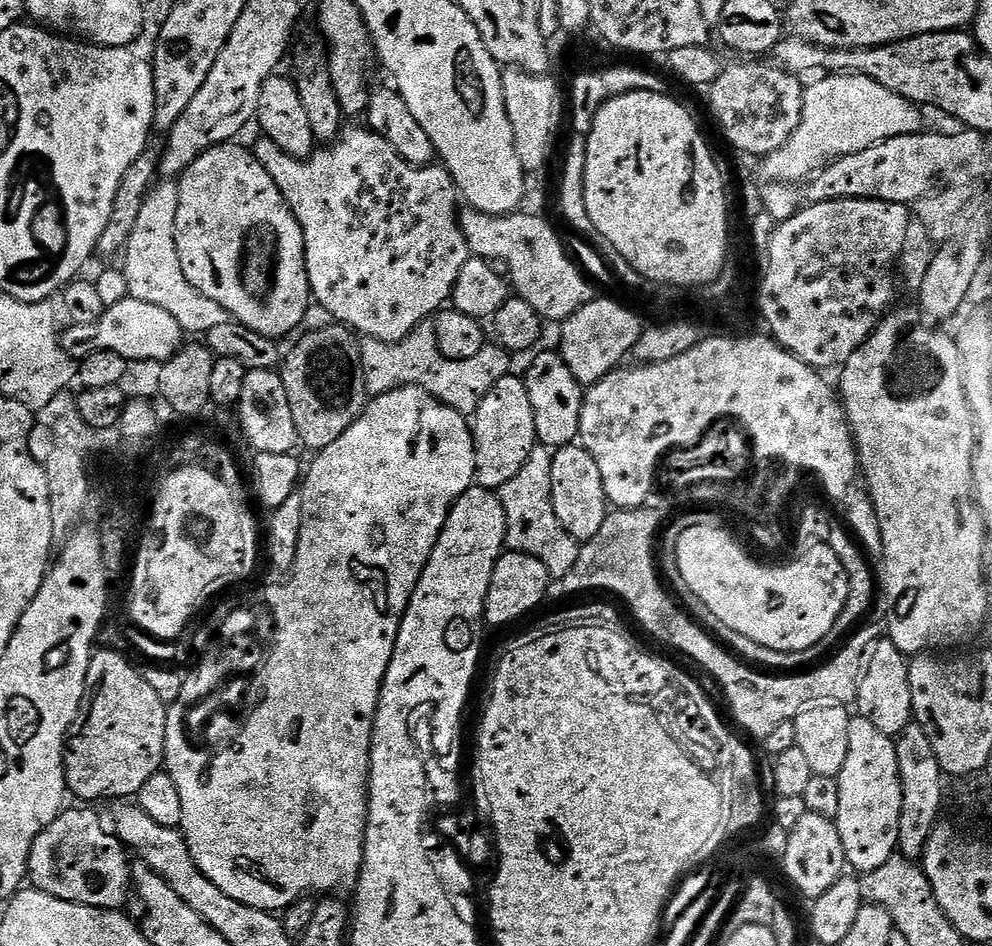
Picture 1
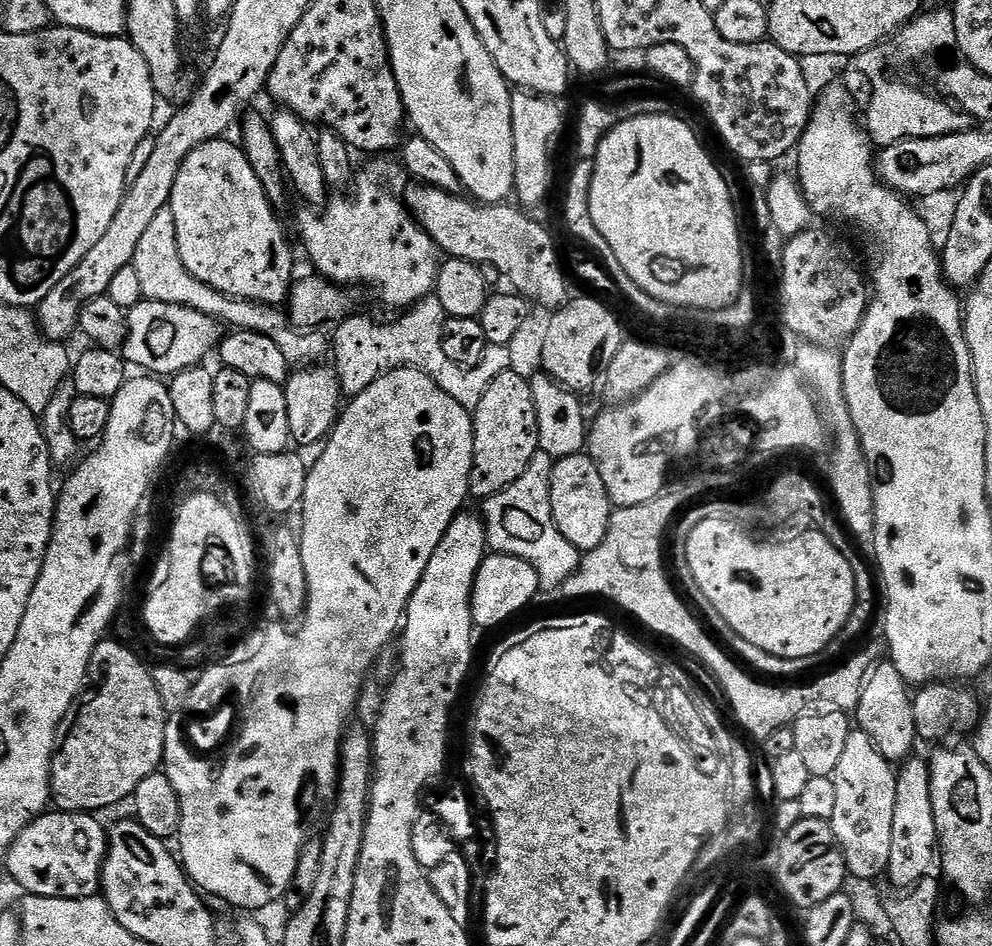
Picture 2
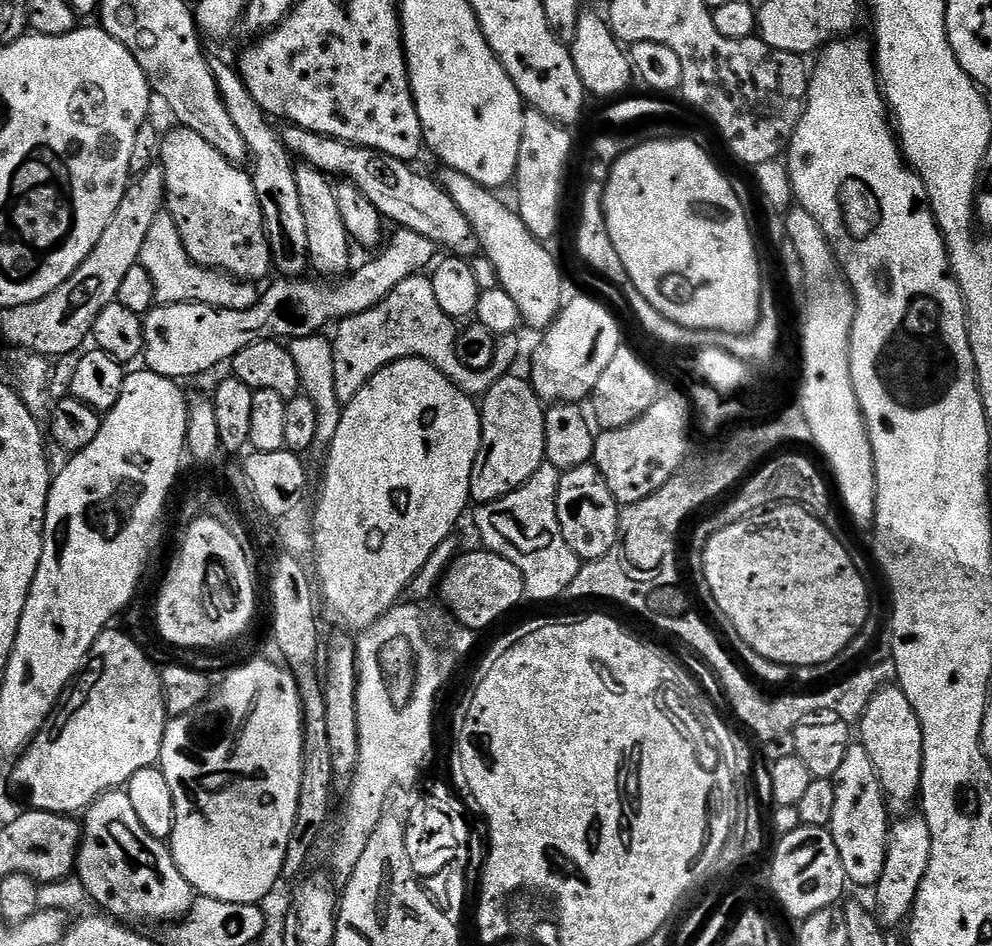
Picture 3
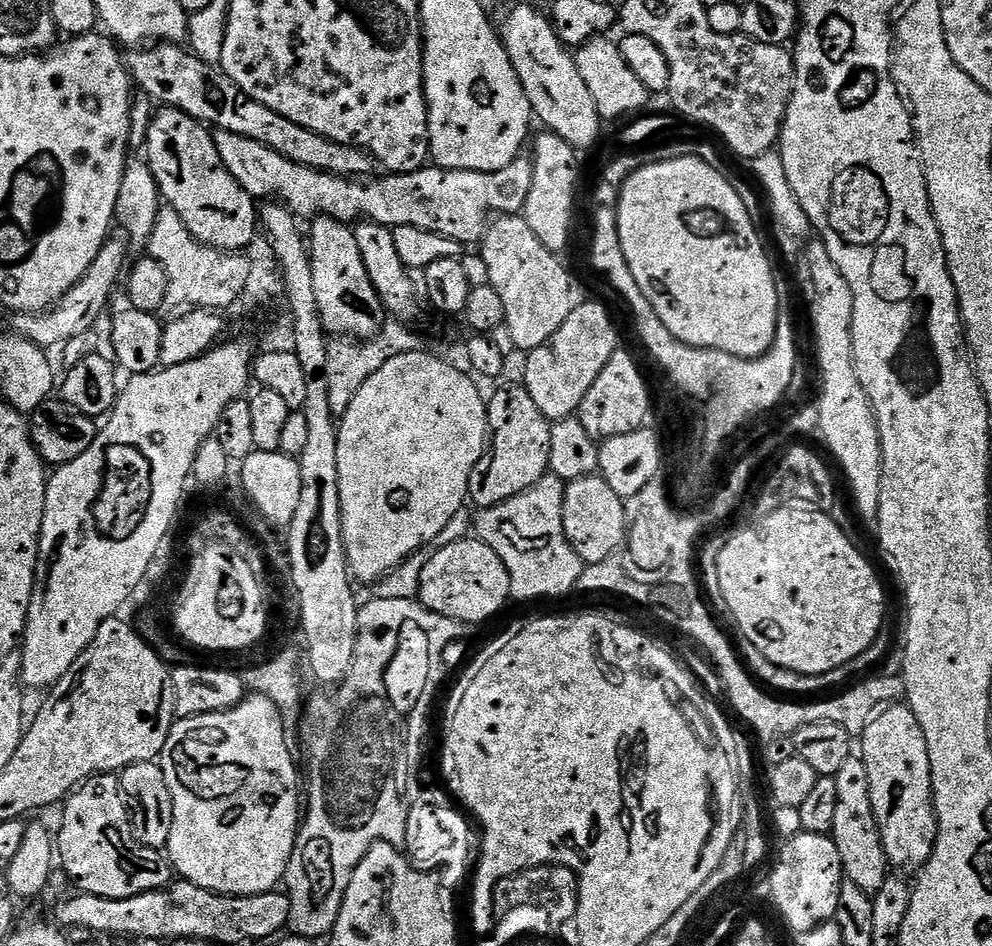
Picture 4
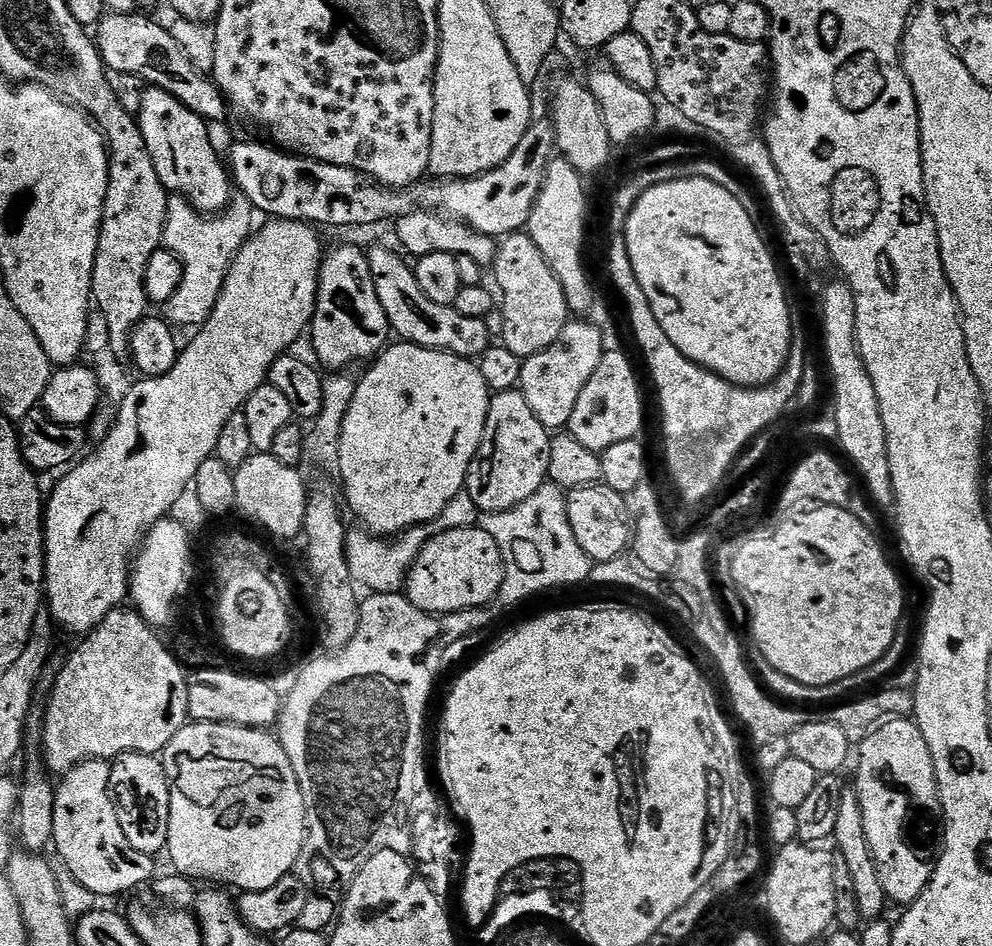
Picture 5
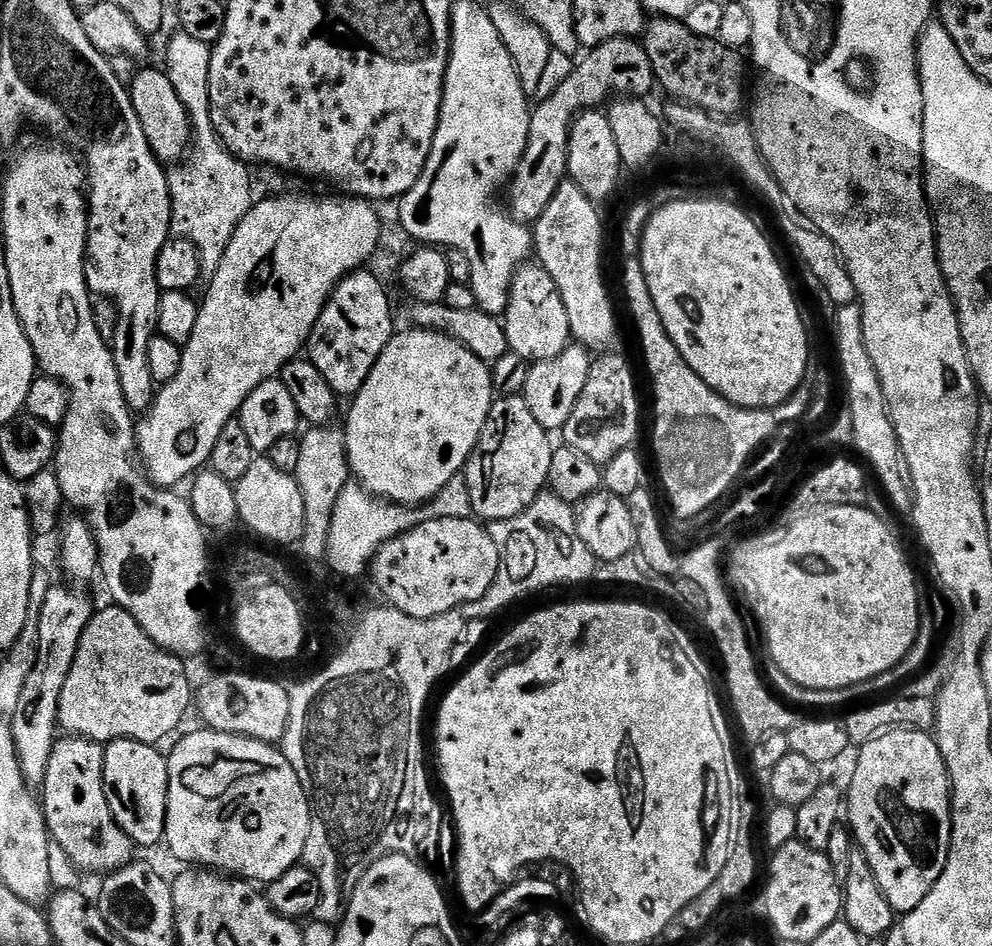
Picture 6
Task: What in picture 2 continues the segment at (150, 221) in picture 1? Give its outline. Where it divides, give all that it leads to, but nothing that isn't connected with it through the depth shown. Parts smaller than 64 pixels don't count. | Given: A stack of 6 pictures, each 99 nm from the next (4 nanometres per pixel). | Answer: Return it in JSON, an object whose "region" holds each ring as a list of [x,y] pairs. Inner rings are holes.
{"region":[[[171,207],[162,209],[154,218],[154,222],[147,227],[146,234],[139,239],[132,265],[134,270],[138,270],[138,278],[142,281],[144,299],[170,302],[174,306],[186,306],[190,310],[198,310],[198,314],[206,314],[221,321],[232,330],[266,334],[266,338],[271,338],[282,350],[282,355],[286,357],[286,362],[290,366],[316,366],[323,361],[320,359],[324,355],[326,357],[329,355],[330,336],[327,331],[295,328],[279,307],[239,300],[206,286],[206,282],[198,282],[198,278],[194,278],[194,274],[190,274],[190,270],[182,266],[182,258],[178,254],[178,238],[174,234],[174,214]]]}

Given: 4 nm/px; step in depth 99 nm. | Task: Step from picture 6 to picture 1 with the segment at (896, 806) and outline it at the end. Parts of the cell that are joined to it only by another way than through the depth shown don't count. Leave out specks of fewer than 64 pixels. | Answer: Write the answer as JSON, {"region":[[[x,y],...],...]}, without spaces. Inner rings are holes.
{"region":[[[887,638],[876,641],[870,649],[870,655],[862,668],[860,685],[856,691],[854,701],[855,711],[866,722],[878,726],[882,734],[897,737],[908,724],[913,723],[912,699],[910,698],[910,678],[908,677],[909,661],[904,653],[894,646],[894,642]]]}

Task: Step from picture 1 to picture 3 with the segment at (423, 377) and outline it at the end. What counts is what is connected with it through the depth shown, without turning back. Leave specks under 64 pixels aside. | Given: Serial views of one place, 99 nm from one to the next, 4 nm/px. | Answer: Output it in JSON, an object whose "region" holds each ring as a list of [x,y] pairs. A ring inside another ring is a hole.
{"region":[[[417,274],[398,282],[390,294],[380,297],[378,303],[362,314],[347,316],[335,325],[336,336],[331,337],[333,350],[334,387],[341,405],[349,404],[386,366],[395,360],[418,358],[430,362],[439,372],[449,376],[460,389],[473,398],[483,397],[484,393],[498,382],[501,376],[513,371],[516,359],[520,356],[519,335],[499,337],[496,341],[494,362],[486,370],[470,370],[458,362],[456,353],[457,321],[446,315],[438,306],[434,286],[427,275]]]}

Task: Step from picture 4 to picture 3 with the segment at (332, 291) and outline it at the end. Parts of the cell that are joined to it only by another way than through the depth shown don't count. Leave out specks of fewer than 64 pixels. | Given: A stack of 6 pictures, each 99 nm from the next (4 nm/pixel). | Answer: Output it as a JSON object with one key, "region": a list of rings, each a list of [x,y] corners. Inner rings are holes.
{"region":[[[303,162],[295,165],[295,172],[302,215],[306,220],[308,263],[311,271],[316,271],[313,273],[324,278],[343,277],[349,271],[348,263],[352,260],[353,245],[350,243],[346,226],[342,222],[342,214],[338,214],[338,198],[333,181],[314,166]]]}

